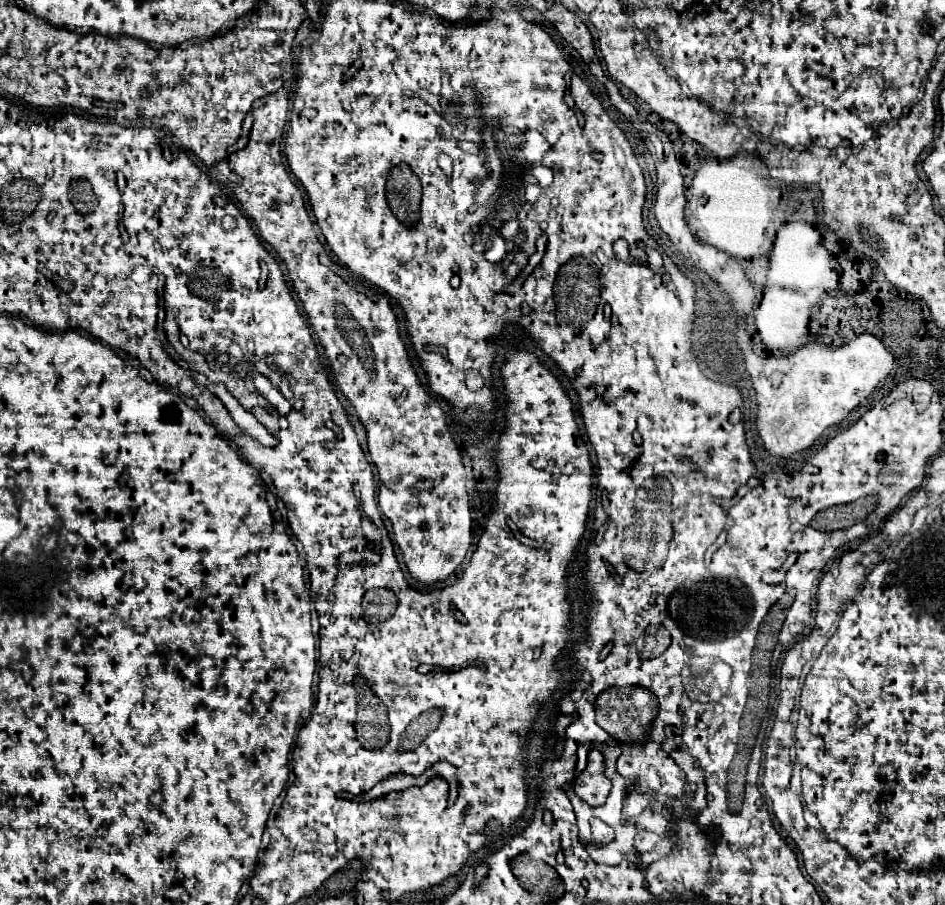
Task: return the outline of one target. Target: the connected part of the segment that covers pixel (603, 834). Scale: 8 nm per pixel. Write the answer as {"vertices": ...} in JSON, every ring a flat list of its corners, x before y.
{"vertices":[[593,817,590,820,591,832,597,844,609,844,615,840,615,831,602,820]]}

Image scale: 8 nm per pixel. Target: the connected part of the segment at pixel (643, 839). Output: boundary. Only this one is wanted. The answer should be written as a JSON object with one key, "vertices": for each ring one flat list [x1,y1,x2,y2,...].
{"vertices":[[638,829,636,835,634,835,634,851,640,853,640,855,654,851,658,841,662,841,662,837,658,833,652,833,648,829]]}

